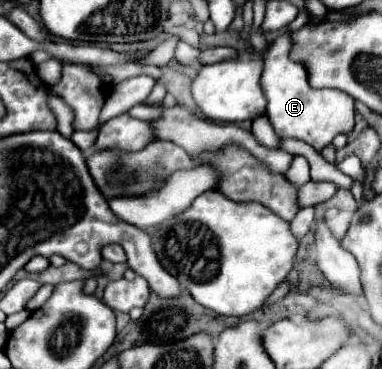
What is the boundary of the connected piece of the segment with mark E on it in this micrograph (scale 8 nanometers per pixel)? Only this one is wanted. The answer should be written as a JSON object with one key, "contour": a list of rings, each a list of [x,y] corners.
{"contour":[[[289,34],[279,36],[265,54],[265,96],[267,118],[279,138],[295,138],[311,144],[321,152],[337,134],[349,134],[353,130],[353,98],[341,90],[315,90],[307,82],[307,70],[293,62],[287,54],[291,50]]]}

